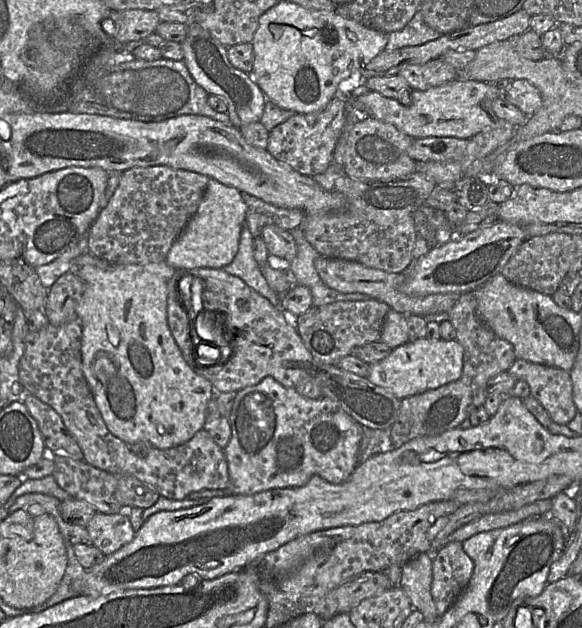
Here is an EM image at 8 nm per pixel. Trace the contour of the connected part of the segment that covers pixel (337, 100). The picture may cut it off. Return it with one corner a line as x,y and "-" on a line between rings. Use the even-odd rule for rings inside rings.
337,92
336,95
330,100
330,102
321,110
314,113
308,113
308,114
294,114
293,116
288,118
286,121
275,126
271,131
269,131
267,151
278,161
284,163
285,165
289,166
290,168
299,172
300,174
303,174
306,176
314,176
314,175
324,172
332,160
334,149
337,145
339,137
341,136
343,126
345,124
347,99
350,99
350,98
344,98
341,94

